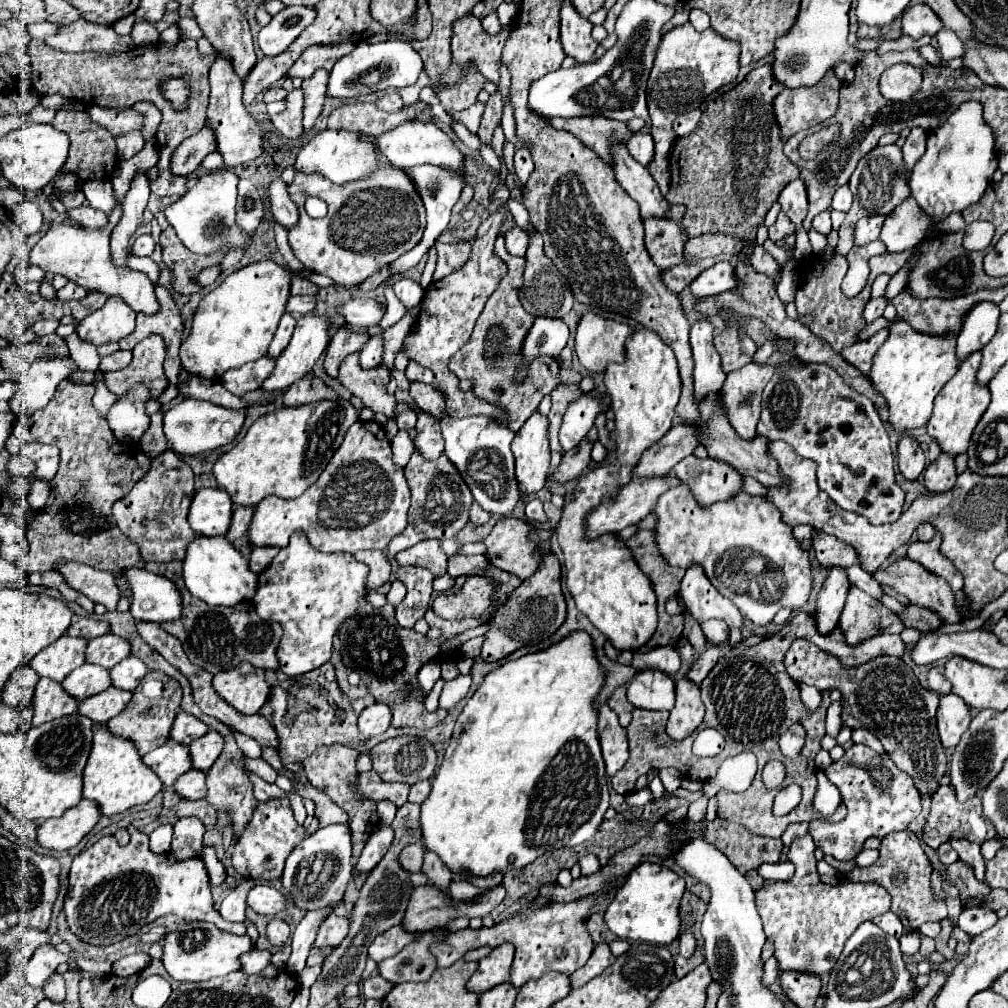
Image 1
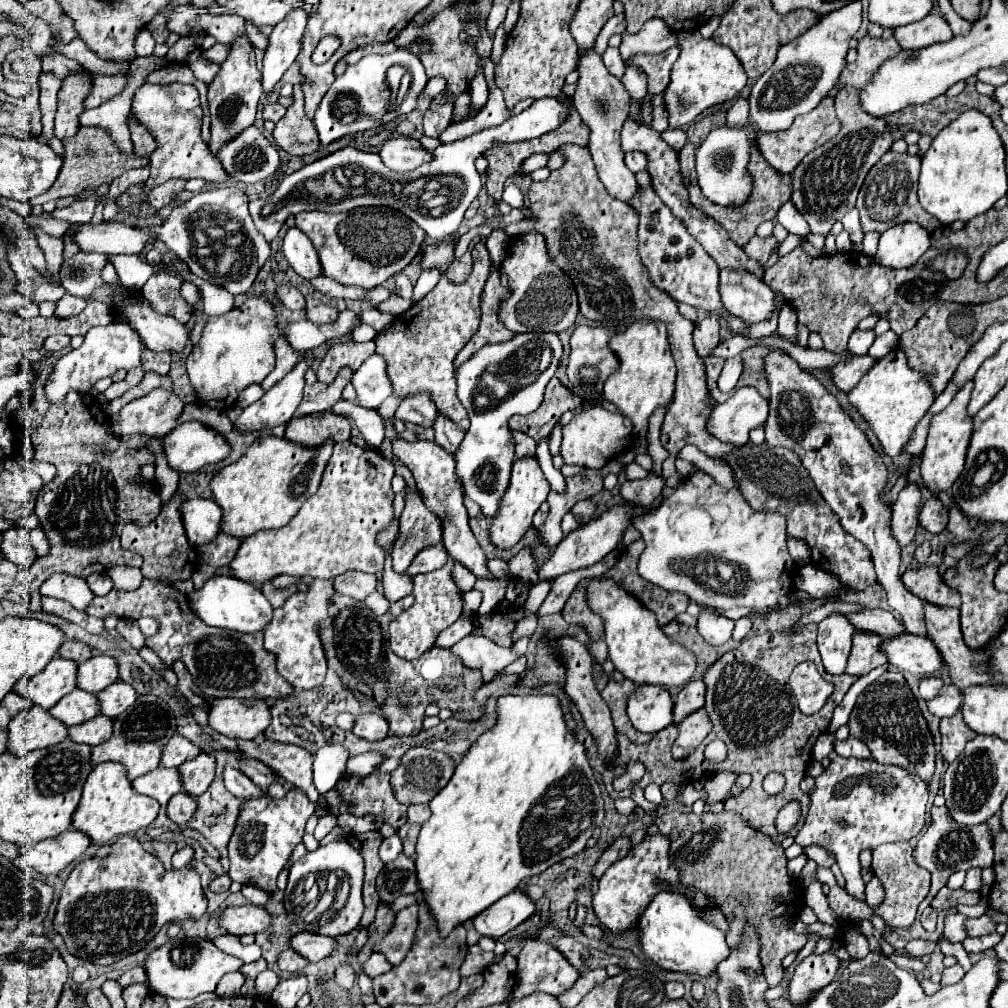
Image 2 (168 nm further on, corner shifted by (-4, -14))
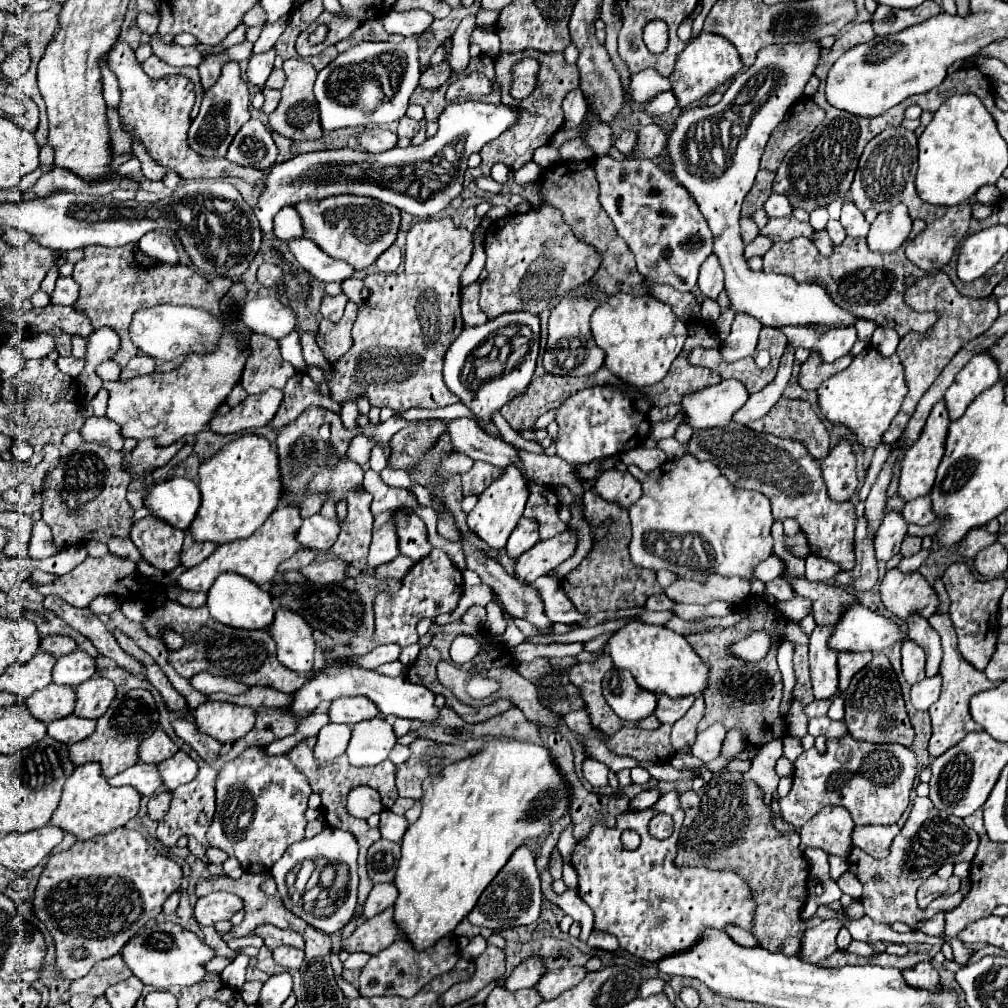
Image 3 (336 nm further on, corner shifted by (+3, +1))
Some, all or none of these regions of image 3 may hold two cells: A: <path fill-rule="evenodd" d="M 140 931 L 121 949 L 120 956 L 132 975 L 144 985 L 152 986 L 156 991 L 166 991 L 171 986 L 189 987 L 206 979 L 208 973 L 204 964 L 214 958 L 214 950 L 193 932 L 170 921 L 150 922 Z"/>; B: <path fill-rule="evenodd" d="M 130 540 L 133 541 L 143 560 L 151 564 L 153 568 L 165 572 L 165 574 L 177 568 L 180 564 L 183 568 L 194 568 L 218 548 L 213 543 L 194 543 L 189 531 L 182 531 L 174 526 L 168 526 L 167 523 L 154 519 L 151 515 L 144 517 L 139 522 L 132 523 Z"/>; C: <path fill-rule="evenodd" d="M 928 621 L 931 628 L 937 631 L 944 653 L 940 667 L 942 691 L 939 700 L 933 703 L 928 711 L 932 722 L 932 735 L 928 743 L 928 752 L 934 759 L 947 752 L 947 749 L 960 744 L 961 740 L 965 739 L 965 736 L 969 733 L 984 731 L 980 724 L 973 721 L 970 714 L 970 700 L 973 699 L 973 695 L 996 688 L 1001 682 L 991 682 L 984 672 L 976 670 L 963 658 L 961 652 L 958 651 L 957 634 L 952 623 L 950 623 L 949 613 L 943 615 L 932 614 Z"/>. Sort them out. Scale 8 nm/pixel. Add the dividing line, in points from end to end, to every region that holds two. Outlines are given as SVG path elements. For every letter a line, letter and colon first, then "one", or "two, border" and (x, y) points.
A: one
B: two, border (184, 531), (179, 554), (180, 563)
C: one

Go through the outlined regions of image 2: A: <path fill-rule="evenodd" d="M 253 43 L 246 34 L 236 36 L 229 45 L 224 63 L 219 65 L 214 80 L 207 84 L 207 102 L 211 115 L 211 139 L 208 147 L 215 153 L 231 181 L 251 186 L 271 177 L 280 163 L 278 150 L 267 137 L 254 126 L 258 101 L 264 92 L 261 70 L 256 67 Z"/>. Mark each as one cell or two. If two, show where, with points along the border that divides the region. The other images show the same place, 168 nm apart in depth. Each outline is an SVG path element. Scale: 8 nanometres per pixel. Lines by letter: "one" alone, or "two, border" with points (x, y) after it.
A: two, border (253, 124), (246, 126), (229, 138), (214, 152)

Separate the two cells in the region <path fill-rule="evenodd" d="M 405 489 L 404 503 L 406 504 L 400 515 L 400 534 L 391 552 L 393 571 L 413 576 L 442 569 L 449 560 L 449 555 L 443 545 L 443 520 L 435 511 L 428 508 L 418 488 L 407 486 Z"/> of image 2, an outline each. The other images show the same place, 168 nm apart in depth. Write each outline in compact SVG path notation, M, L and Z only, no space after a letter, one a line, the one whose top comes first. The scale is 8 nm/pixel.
M407 486L399 532L392 548L393 571L405 574L406 568L425 547L443 544L443 520L425 504L422 492Z
M443 544L425 547L419 555L412 560L412 564L406 568L405 574L408 576L430 573L437 569L442 569L448 564L449 555Z

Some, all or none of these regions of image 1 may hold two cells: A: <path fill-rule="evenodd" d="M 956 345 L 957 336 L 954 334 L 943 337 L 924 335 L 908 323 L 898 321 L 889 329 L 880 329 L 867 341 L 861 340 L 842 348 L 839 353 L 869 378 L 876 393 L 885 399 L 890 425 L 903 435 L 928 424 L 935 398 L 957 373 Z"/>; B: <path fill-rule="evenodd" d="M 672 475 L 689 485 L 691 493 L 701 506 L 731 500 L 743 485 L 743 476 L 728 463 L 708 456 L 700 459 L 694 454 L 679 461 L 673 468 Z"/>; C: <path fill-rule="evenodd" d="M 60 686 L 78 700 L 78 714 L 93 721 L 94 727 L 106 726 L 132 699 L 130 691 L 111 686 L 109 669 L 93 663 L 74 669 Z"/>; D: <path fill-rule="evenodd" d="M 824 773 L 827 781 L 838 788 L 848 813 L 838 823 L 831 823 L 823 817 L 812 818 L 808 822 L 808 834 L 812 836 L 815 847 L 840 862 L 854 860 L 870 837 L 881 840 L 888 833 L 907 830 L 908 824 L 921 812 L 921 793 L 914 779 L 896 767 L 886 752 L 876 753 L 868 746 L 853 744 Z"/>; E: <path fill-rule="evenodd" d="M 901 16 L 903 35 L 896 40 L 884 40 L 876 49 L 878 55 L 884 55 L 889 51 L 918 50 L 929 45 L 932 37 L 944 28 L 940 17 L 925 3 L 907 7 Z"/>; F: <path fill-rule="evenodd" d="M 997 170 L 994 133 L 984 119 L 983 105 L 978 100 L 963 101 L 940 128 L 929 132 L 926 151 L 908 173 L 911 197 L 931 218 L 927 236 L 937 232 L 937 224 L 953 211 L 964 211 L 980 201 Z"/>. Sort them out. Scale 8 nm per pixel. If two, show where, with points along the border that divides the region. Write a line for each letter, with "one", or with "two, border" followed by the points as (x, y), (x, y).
A: two, border (888, 329), (887, 336), (871, 359), (871, 366), (864, 373)
B: one
C: two, border (110, 686), (94, 694), (78, 702)
D: one
E: two, border (903, 34), (913, 38), (926, 34), (931, 37)
F: one

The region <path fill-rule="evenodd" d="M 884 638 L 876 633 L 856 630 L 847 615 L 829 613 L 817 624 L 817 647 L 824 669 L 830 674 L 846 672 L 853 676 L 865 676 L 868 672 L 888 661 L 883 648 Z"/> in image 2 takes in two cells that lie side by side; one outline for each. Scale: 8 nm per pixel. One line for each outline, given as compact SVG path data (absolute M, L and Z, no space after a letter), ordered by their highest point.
M829 613L817 624L817 647L824 669L830 674L845 672L856 628L847 615Z
M855 631L845 672L853 676L865 676L888 661L883 648L884 638L876 633Z

